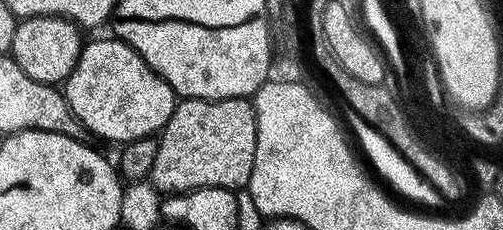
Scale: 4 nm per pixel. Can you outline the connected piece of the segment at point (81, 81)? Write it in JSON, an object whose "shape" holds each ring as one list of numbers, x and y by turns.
{"shape":[[114,36,99,38,96,42,88,41,79,54,77,64,71,75,67,77,62,87,63,97,76,123,83,126,91,134,104,138,107,142,139,142,142,138,158,135,165,123,171,119,177,105,177,95,174,88,162,76,153,72,144,58,132,48,128,42,120,42]]}

